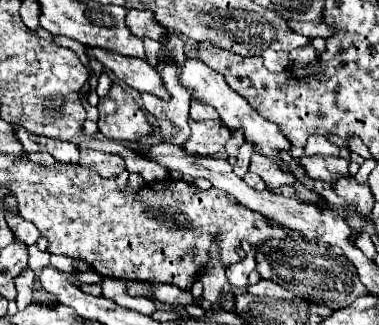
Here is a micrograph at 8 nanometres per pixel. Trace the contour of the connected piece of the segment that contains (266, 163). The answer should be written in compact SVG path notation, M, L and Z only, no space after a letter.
M256 154L250 162L250 172L256 172L270 190L280 188L284 184L292 184L296 182L294 176L290 176L290 172L284 172L284 168L280 166L280 162L272 162L272 158L264 158L262 154Z

